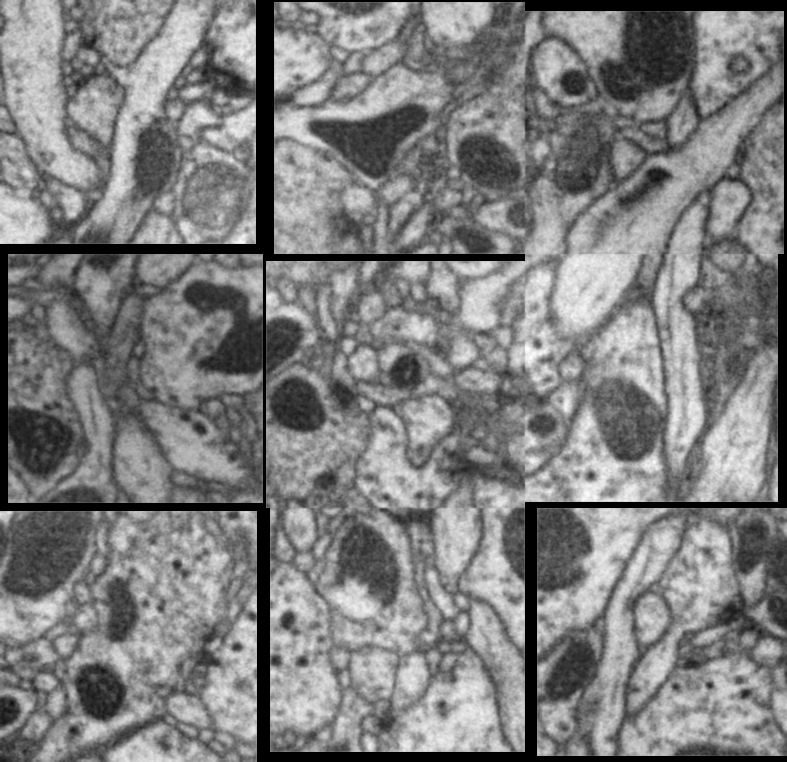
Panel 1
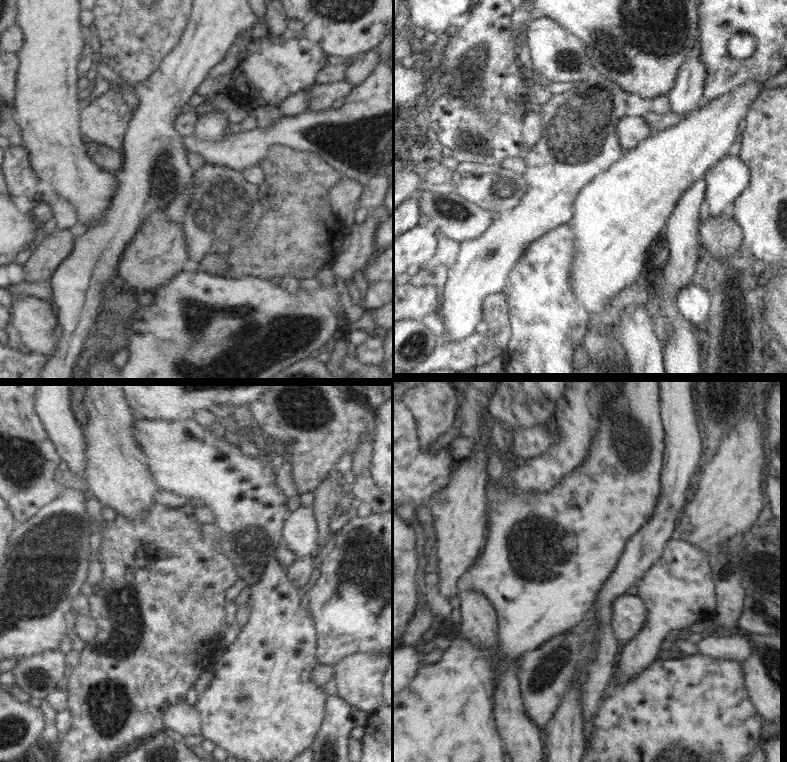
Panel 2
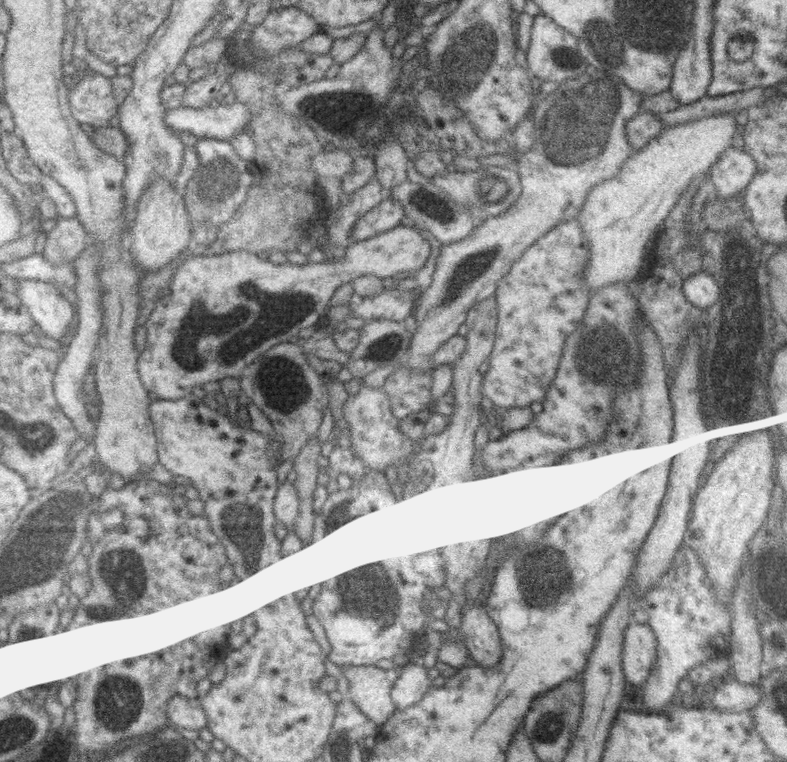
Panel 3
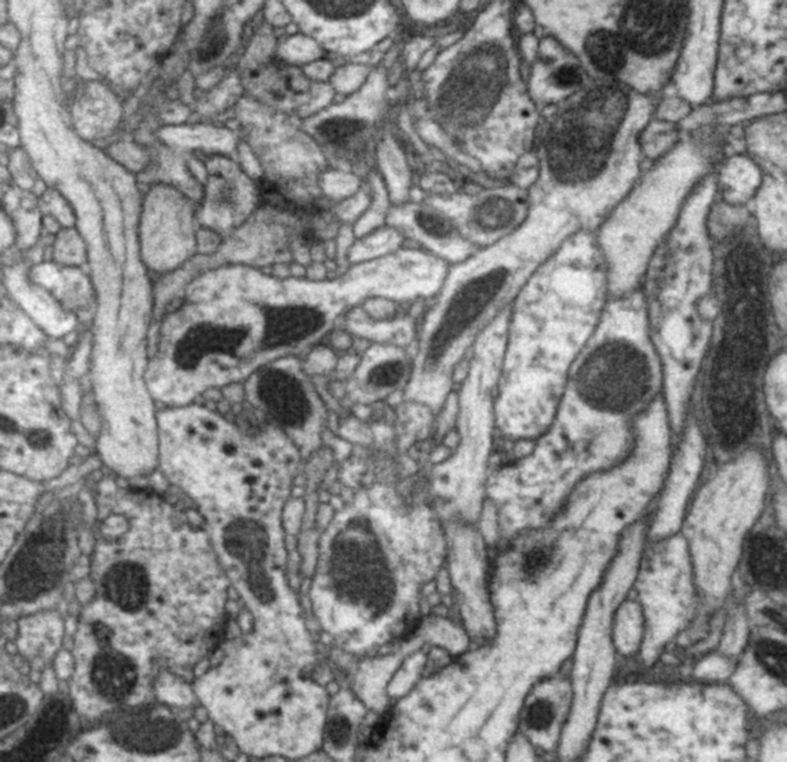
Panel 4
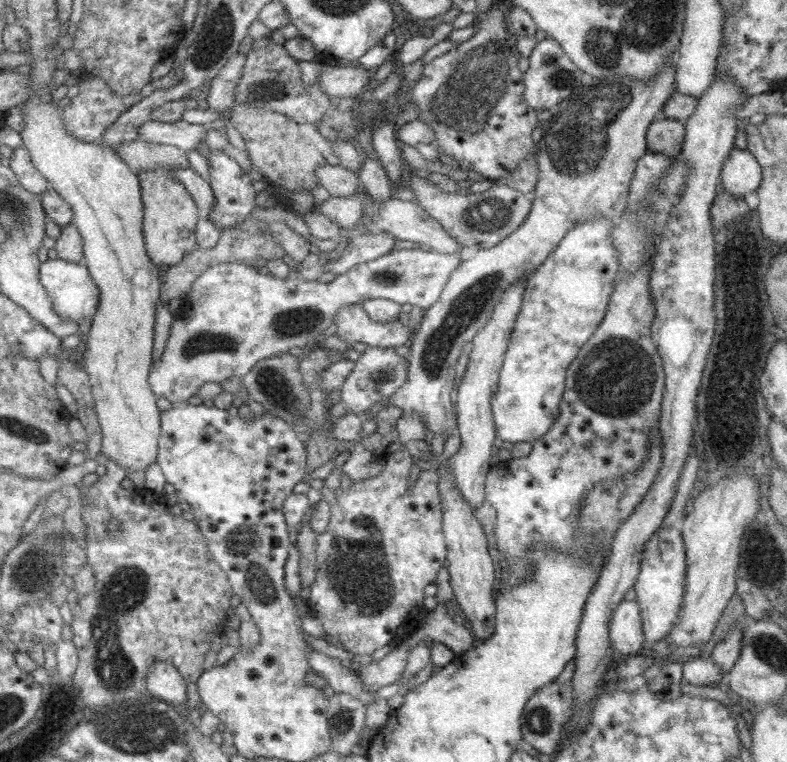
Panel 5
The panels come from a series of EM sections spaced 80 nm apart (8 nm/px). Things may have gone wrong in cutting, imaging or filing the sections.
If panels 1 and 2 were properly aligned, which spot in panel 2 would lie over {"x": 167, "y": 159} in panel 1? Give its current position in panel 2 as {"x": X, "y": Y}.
{"x": 174, "y": 175}

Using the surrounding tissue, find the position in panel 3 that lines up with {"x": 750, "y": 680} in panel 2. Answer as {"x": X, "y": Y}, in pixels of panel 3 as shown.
{"x": 770, "y": 731}

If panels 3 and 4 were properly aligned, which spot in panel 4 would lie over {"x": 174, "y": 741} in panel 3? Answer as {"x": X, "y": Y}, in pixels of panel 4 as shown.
{"x": 168, "y": 723}

